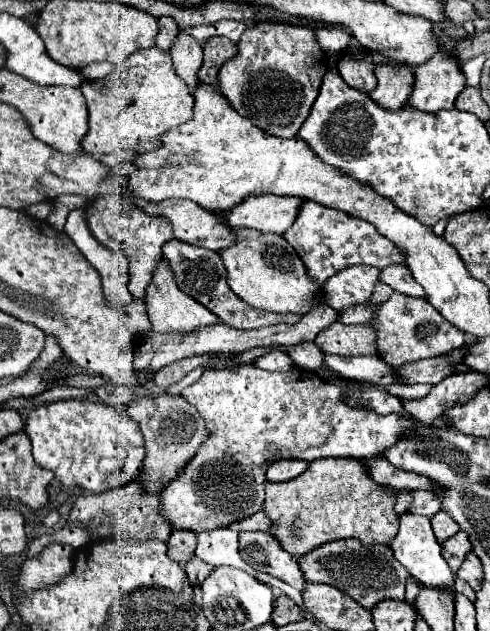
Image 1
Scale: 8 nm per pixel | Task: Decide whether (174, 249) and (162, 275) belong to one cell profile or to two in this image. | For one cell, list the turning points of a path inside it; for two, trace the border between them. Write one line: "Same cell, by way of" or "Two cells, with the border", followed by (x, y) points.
Two cells, with the border (162, 257), (164, 257), (166, 263), (170, 264), (171, 270), (175, 273), (179, 288), (185, 291), (185, 294), (192, 296), (197, 302), (207, 307)

